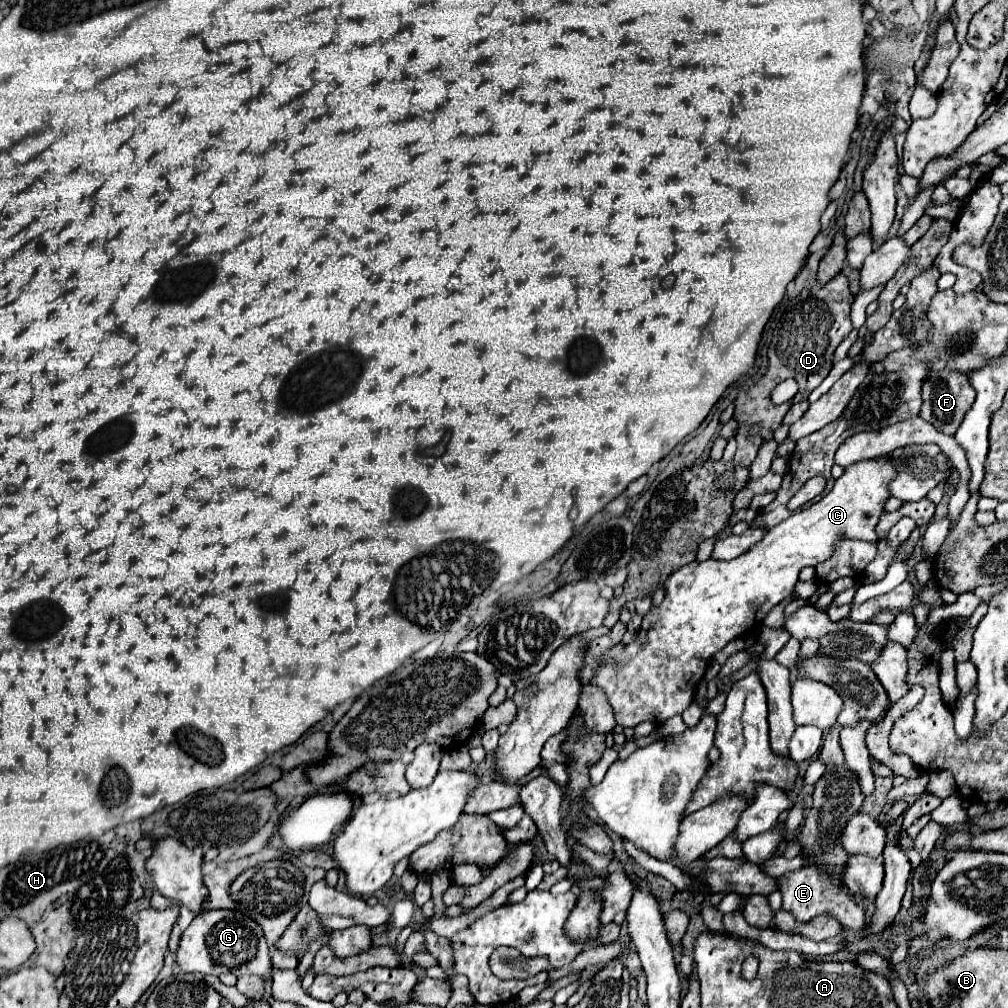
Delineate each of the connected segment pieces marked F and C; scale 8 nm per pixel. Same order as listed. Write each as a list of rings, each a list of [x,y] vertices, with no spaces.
[[[941,372],[941,378],[929,380],[923,386],[923,406],[919,416],[939,432],[955,436],[973,400],[975,390],[965,374]]]
[[[889,456],[853,464],[845,468],[841,478],[835,480],[829,494],[825,494],[813,506],[795,512],[781,524],[769,528],[763,540],[751,546],[745,554],[727,562],[713,560],[713,558],[705,562],[691,562],[687,566],[681,566],[673,574],[669,574],[669,578],[665,580],[663,602],[651,606],[651,610],[643,616],[639,634],[629,644],[617,642],[615,646],[611,646],[607,652],[601,654],[599,670],[591,678],[591,684],[599,686],[605,692],[605,698],[615,712],[617,724],[625,728],[635,728],[639,722],[645,720],[661,724],[667,718],[681,714],[693,702],[695,686],[703,678],[713,654],[719,652],[727,642],[761,626],[765,614],[781,600],[791,596],[799,572],[805,566],[815,567],[830,558],[835,540],[840,536],[877,544],[879,536],[875,532],[875,526],[879,516],[883,514],[885,500],[891,496],[887,492],[887,484],[893,478],[895,478],[895,468],[889,462]]]

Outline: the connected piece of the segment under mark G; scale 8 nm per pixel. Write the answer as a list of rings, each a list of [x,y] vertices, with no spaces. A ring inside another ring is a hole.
[[[207,910],[187,926],[181,936],[175,960],[183,972],[199,972],[219,976],[227,972],[227,964],[239,964],[239,974],[259,974],[263,978],[271,972],[271,956],[267,952],[267,942],[263,940],[263,930],[253,924],[249,916],[231,910]]]

